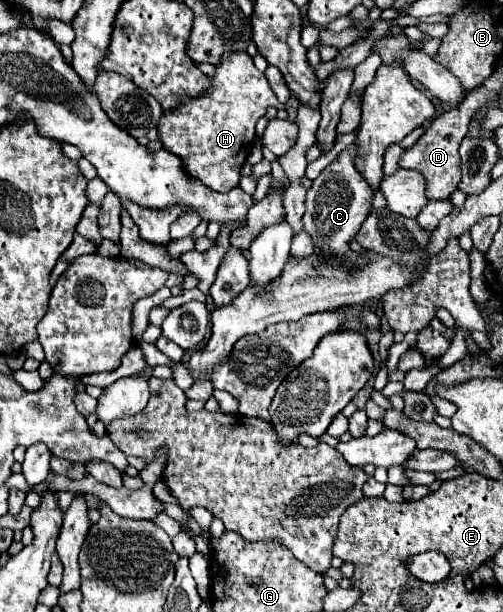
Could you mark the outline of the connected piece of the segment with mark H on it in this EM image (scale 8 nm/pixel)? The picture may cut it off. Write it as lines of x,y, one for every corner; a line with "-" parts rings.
247,52
223,54
211,88
197,100
183,104
177,112
163,114
159,122
159,140
163,148
177,154
187,172
199,178
215,192
229,192
239,186
241,166
251,154
255,142
255,124
269,106
281,108
263,72
253,64

